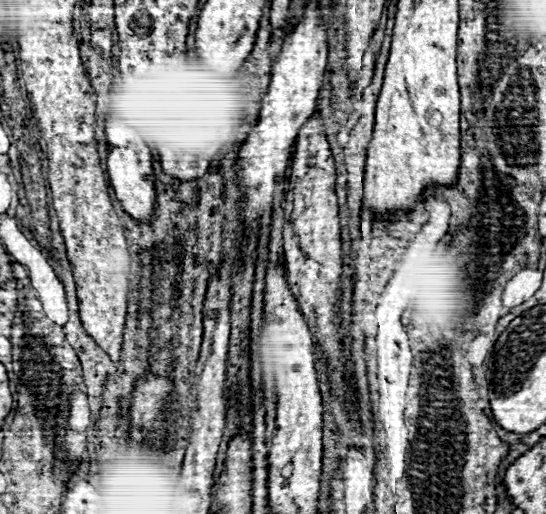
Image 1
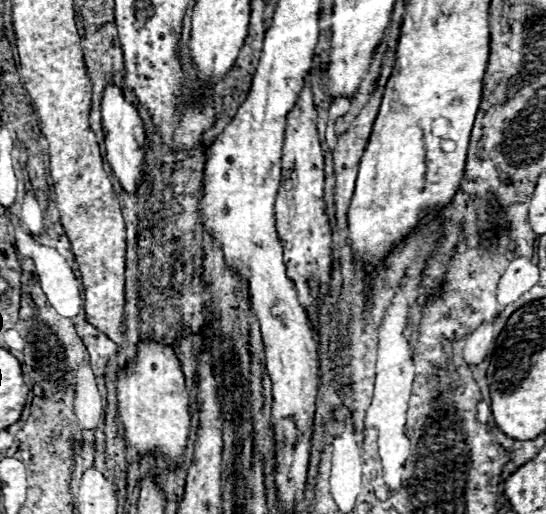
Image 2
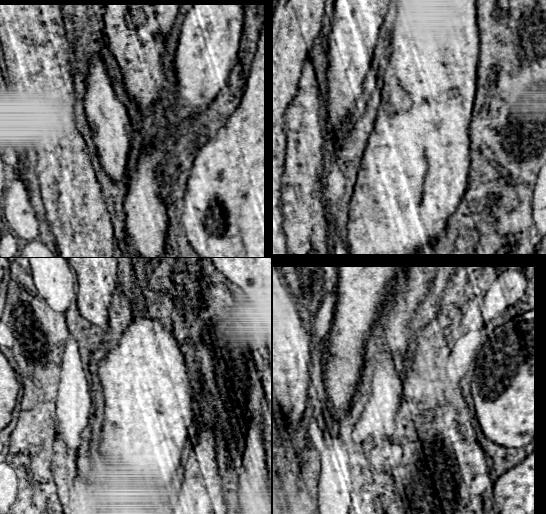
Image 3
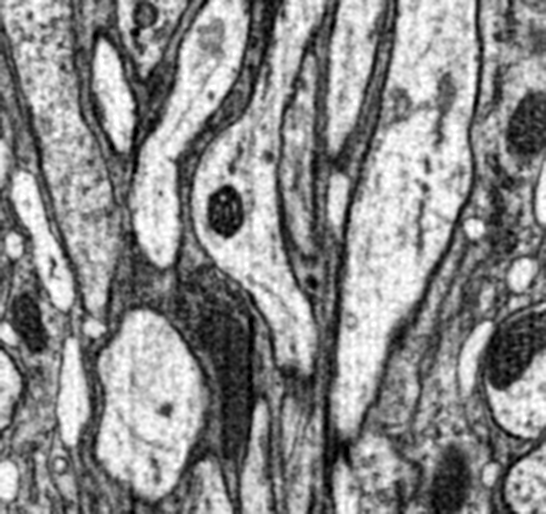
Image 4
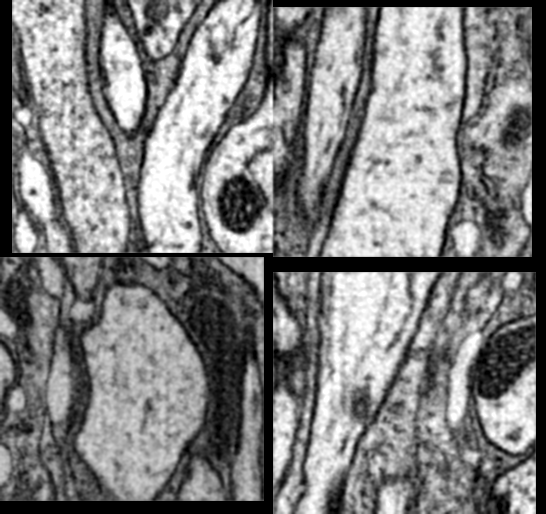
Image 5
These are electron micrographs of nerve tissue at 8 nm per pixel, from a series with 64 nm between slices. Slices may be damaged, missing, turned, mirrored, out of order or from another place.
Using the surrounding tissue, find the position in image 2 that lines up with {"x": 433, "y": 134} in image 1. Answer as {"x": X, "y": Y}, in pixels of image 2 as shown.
{"x": 435, "y": 145}

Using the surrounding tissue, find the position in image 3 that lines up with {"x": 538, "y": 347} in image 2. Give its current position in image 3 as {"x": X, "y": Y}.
{"x": 522, "y": 360}

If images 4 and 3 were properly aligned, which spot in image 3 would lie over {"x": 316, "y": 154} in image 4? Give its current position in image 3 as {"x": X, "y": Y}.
{"x": 316, "y": 150}

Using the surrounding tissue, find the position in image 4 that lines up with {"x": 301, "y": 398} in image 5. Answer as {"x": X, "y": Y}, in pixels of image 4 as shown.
{"x": 311, "y": 383}

